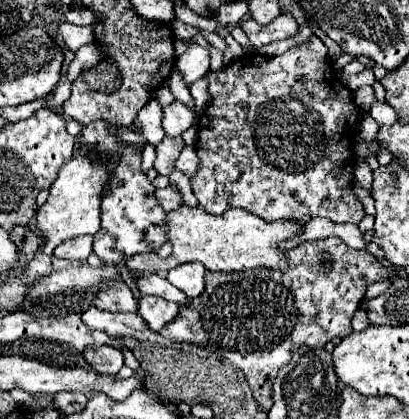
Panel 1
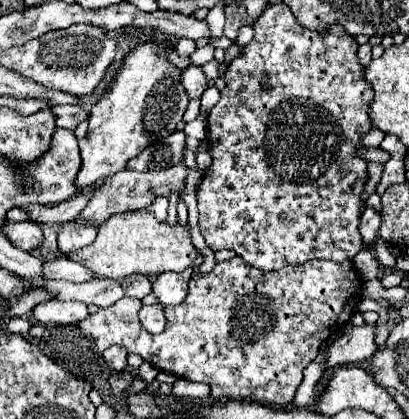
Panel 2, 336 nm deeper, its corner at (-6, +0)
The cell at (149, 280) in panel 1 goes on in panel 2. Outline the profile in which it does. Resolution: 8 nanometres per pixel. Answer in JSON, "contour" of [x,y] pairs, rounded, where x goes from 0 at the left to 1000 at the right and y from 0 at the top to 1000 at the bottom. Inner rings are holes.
{"contour":[[[159,611],[115,621],[105,630],[105,659],[130,663],[130,668],[169,668],[169,673],[218,673],[218,668],[237,663],[203,630],[178,625],[169,616],[159,616]]]}

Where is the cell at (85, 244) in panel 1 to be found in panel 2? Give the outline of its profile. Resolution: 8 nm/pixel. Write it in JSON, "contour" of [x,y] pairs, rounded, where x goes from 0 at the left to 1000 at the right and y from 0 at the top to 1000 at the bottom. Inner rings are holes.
{"contour":[[[22,530],[7,554],[42,592],[61,601],[81,601],[105,582],[105,549],[86,530]]]}

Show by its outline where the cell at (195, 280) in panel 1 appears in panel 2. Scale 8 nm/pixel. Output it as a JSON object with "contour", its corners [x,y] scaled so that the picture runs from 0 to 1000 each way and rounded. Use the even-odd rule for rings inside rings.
{"contour":[[[491,611],[472,625],[472,635],[462,644],[447,649],[399,649],[374,668],[374,702],[384,706],[389,726],[408,730],[408,726],[443,726],[457,706],[457,683],[462,683],[462,663],[469,661],[474,637],[489,635],[499,625]]]}

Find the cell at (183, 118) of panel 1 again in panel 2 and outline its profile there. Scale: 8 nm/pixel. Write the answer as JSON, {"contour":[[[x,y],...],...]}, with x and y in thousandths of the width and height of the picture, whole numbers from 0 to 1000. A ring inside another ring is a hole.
{"contour":[[[482,158],[452,162],[447,177],[443,177],[443,196],[447,196],[447,210],[452,210],[452,220],[457,220],[462,234],[491,234],[491,224],[496,224],[501,210],[506,210],[501,177],[496,177],[491,162],[482,162]]]}

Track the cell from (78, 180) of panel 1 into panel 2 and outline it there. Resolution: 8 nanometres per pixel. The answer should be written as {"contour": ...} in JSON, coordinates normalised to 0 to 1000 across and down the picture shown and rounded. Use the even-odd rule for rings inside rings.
{"contour":[[[345,100],[306,134],[301,167],[281,186],[271,215],[222,258],[208,334],[193,334],[198,401],[183,425],[188,453],[306,406],[311,387],[345,368],[399,310],[413,310],[413,320],[428,315],[462,248],[438,186],[443,167],[379,129],[379,100]]]}

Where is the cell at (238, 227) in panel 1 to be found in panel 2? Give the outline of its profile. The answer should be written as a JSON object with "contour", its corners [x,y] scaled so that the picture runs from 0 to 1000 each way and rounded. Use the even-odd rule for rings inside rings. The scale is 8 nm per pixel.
{"contour":[[[330,501],[311,511],[276,511],[257,535],[242,539],[237,568],[222,587],[164,606],[164,616],[213,635],[242,663],[311,663],[325,654],[350,659],[384,659],[408,644],[447,649],[472,635],[472,625],[496,611],[491,597],[477,592],[467,578],[467,544],[462,535],[413,535],[389,530],[369,501]]]}

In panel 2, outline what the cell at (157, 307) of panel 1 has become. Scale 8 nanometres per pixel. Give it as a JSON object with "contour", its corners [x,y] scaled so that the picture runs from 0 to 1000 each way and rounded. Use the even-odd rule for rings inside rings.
{"contour":[[[374,726],[374,730],[345,730],[340,740],[340,764],[350,773],[350,783],[369,797],[389,797],[403,788],[408,759],[399,749],[399,730],[394,726]]]}

